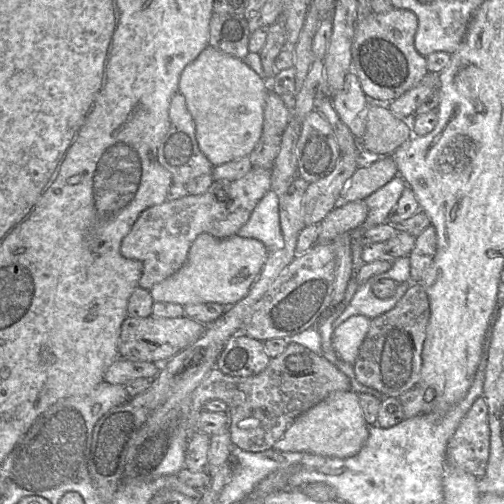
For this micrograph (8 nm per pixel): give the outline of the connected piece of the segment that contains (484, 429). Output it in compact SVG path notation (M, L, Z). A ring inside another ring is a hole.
M478 398L447 443L446 462L481 479L490 456L488 405Z

